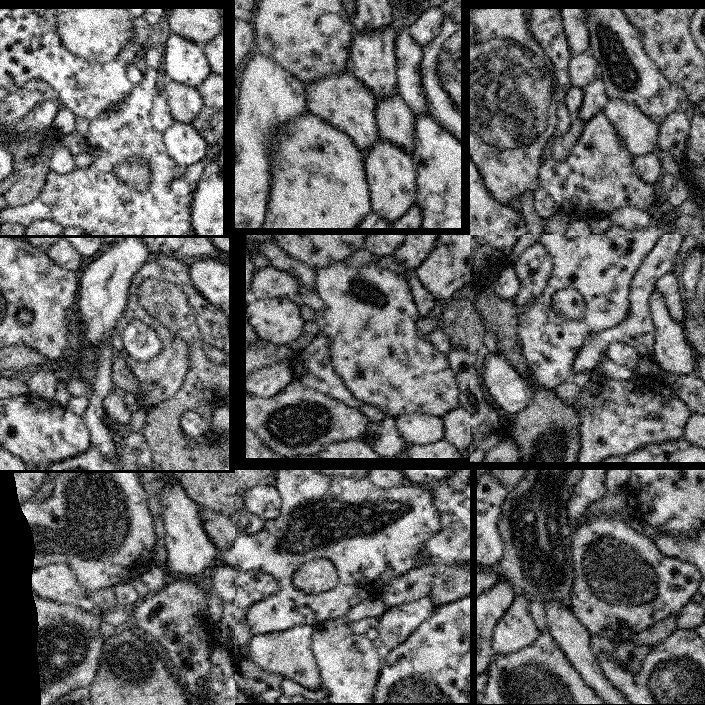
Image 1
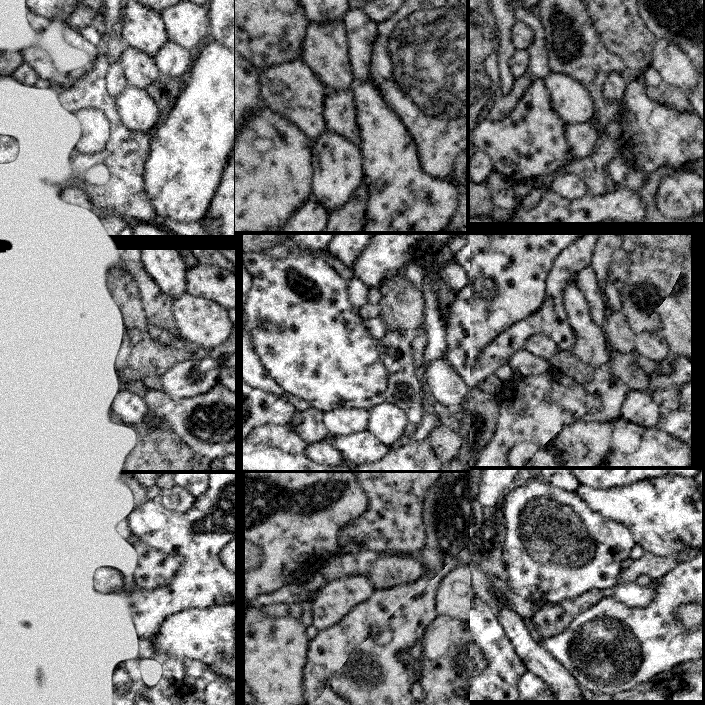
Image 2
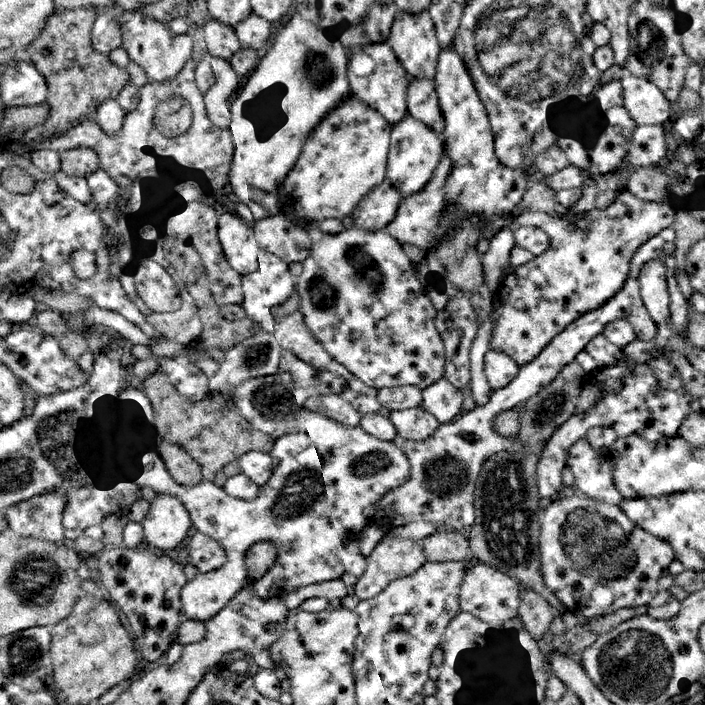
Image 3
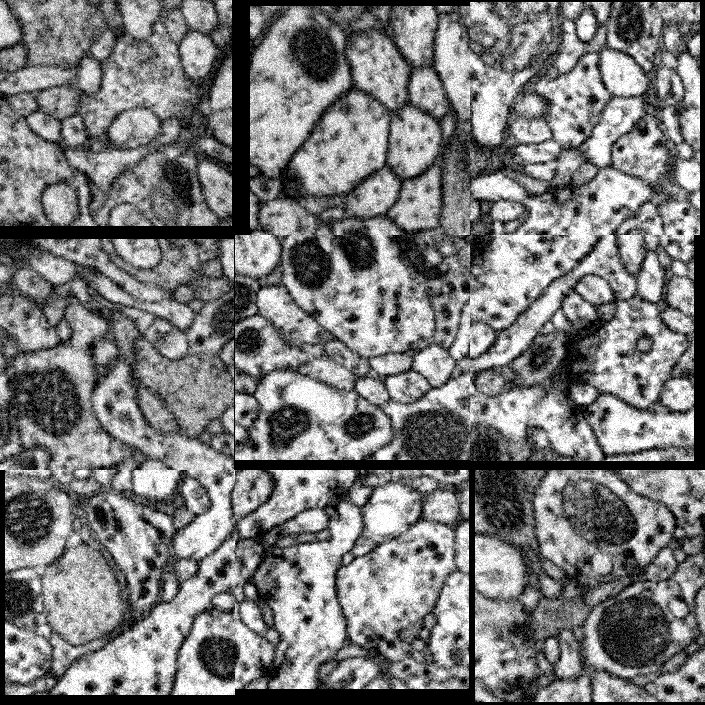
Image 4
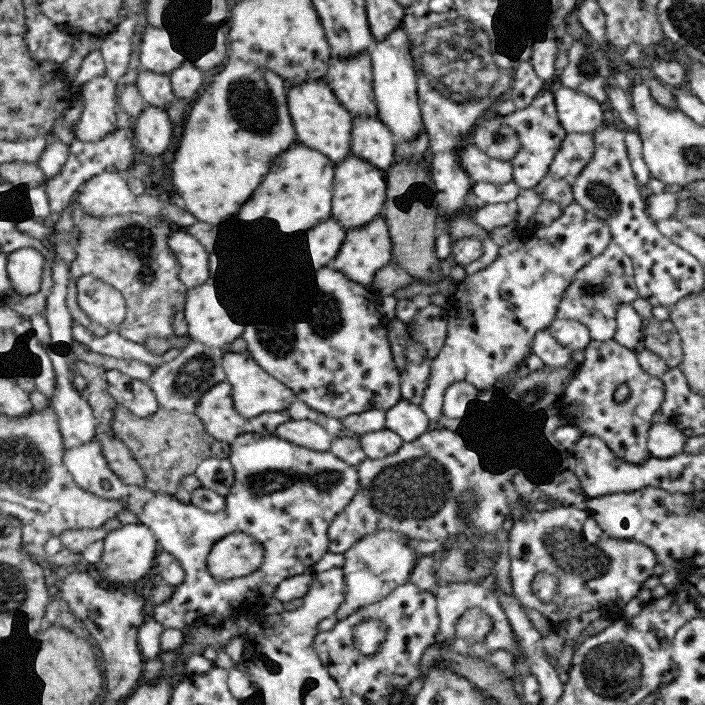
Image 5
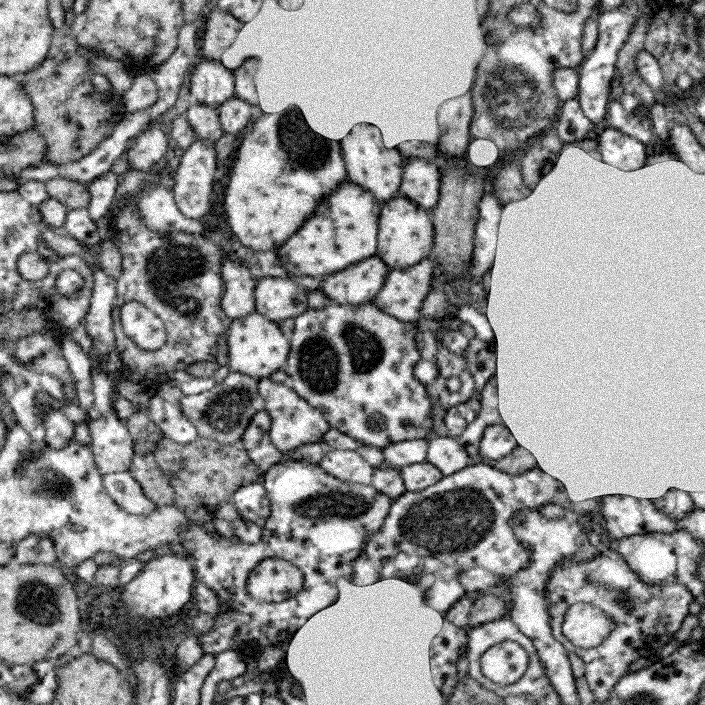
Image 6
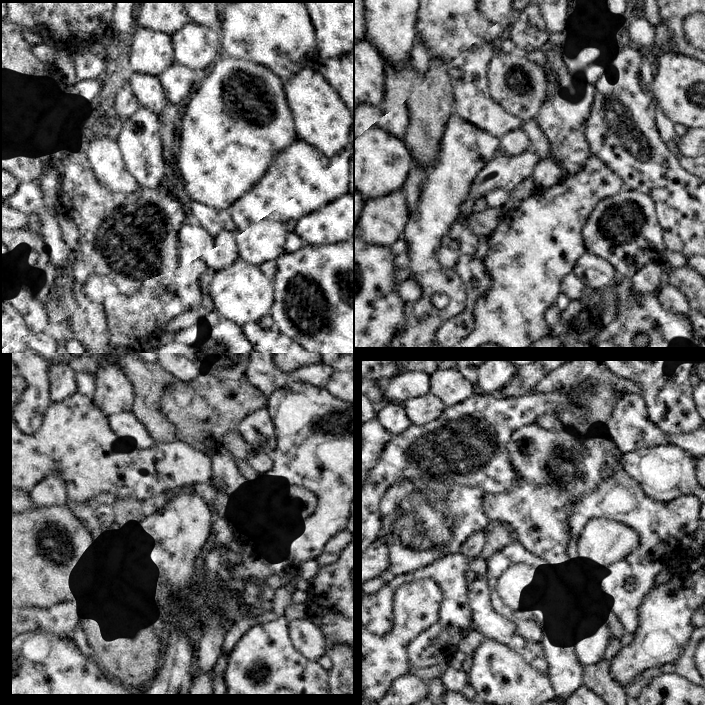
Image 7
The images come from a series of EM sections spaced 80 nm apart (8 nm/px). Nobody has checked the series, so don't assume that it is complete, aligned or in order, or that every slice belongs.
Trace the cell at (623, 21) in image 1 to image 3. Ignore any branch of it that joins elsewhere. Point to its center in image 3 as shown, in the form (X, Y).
(656, 51)

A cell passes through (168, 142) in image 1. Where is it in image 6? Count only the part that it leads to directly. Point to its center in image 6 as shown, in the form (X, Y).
(191, 185)

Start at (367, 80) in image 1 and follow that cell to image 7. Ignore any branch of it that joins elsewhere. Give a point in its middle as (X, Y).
(360, 69)

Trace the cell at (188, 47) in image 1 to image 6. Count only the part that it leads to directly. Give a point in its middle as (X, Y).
(213, 84)

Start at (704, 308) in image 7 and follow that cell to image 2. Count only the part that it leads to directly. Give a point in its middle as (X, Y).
(618, 332)

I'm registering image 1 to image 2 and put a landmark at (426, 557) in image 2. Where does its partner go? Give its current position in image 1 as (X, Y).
(502, 570)

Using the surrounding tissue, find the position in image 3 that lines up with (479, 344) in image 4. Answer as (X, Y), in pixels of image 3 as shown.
(501, 381)

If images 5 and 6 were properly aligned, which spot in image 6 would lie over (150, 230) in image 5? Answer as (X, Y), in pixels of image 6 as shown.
(195, 256)

